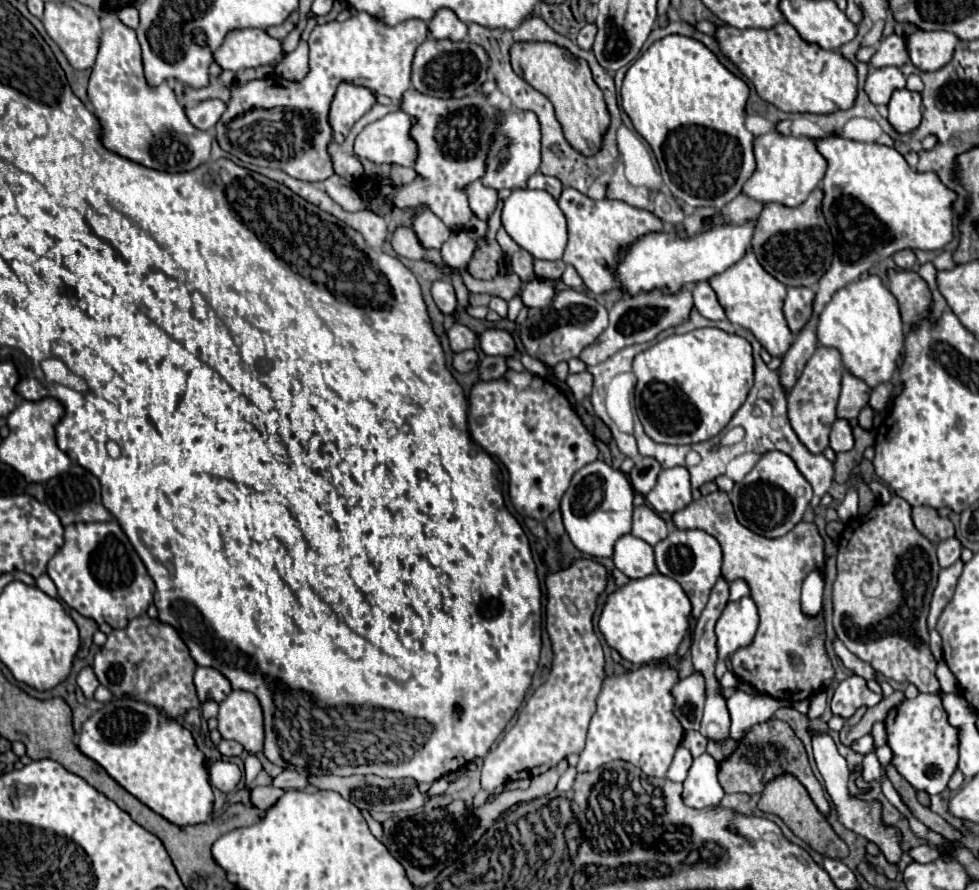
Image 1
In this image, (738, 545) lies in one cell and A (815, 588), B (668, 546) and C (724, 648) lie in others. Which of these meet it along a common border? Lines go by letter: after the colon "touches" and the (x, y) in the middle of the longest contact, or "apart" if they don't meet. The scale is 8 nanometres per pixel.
A: touches (800, 595)
B: touches (711, 537)
C: touches (757, 626)

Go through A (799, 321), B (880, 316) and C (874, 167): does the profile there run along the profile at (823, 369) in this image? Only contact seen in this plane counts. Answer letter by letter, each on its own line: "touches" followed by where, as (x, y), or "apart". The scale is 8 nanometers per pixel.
A: apart
B: touches (838, 350)
C: touches (803, 368)

